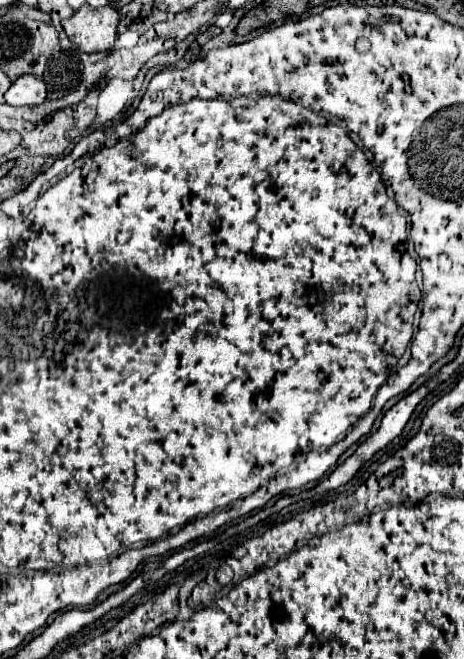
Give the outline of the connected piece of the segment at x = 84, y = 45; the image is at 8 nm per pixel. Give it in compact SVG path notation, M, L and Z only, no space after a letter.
M82 5L70 19L62 21L68 39L86 53L112 51L116 41L116 25L116 9L90 9L90 5Z

